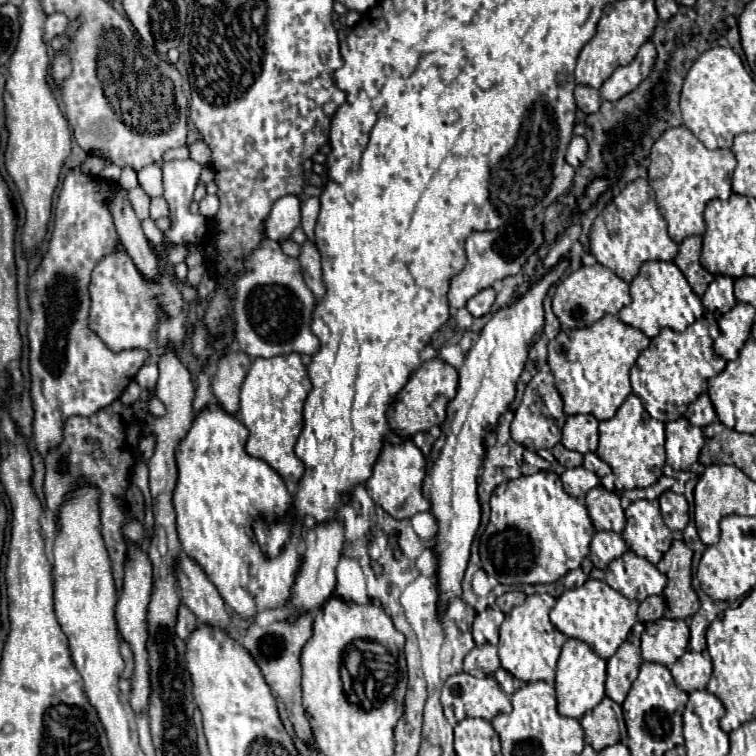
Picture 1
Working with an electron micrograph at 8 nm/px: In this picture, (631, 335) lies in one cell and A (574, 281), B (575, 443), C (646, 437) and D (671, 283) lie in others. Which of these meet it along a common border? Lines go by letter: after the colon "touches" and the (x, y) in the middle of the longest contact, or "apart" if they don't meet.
A: touches (592, 324)
B: touches (585, 414)
C: touches (617, 409)
D: touches (633, 326)

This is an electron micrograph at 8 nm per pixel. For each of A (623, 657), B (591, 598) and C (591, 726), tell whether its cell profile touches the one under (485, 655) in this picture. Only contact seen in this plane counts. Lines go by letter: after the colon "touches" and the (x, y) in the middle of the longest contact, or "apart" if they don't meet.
A: apart
B: apart
C: apart

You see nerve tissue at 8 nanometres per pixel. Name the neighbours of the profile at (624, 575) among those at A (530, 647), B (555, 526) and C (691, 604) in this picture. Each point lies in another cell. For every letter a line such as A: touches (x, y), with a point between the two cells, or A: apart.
A: apart
B: apart
C: touches (665, 576)

